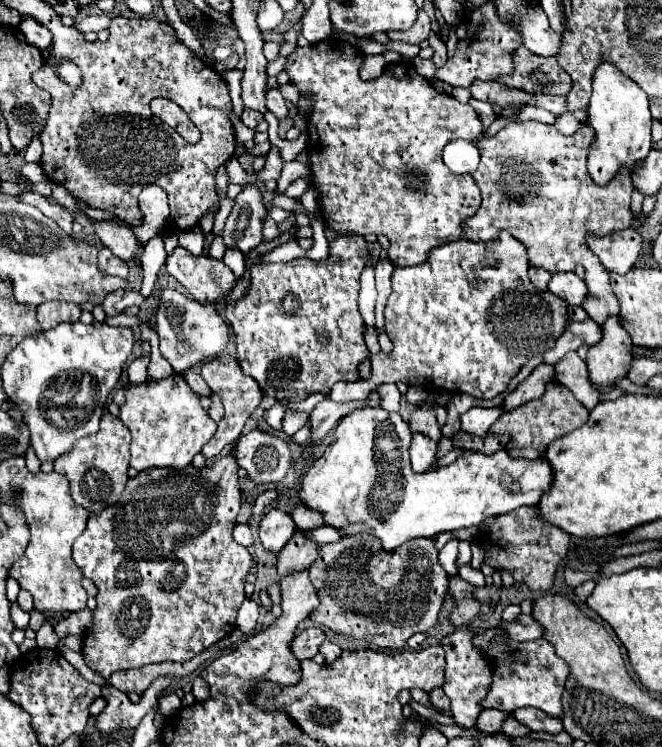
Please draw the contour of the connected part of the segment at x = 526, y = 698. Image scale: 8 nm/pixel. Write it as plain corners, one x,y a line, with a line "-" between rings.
496,627
474,639
474,645
488,647
488,653
494,655
494,661
496,661
494,681
490,685
488,699
482,701
482,705
486,709
494,707
494,709
502,709
508,713
512,713
520,707
536,707
552,717
560,717
562,715
562,691
564,691
568,667
554,653
554,647
546,639
514,643
512,649
510,649
510,643
508,645
490,645
490,639
494,635
502,635
502,631

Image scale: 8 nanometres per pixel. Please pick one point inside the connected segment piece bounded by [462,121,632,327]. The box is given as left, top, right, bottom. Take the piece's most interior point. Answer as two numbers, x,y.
535,183

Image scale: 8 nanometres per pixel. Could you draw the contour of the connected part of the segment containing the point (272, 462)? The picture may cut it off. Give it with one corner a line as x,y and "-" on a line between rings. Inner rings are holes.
260,429
238,437
236,457
238,465
258,485
282,481
294,465
288,443
280,435

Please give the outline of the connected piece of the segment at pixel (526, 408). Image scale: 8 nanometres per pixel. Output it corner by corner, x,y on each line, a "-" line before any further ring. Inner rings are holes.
550,381
540,399
528,401
516,409
502,413
500,419
490,427
488,433
490,435
510,433
510,443
506,443
504,449
508,451
508,455
512,459
536,459
546,453
548,445
554,439
566,435
568,431
582,427
582,423
586,423
586,419
588,419
588,409
572,395
572,391
564,385
560,385
558,381

